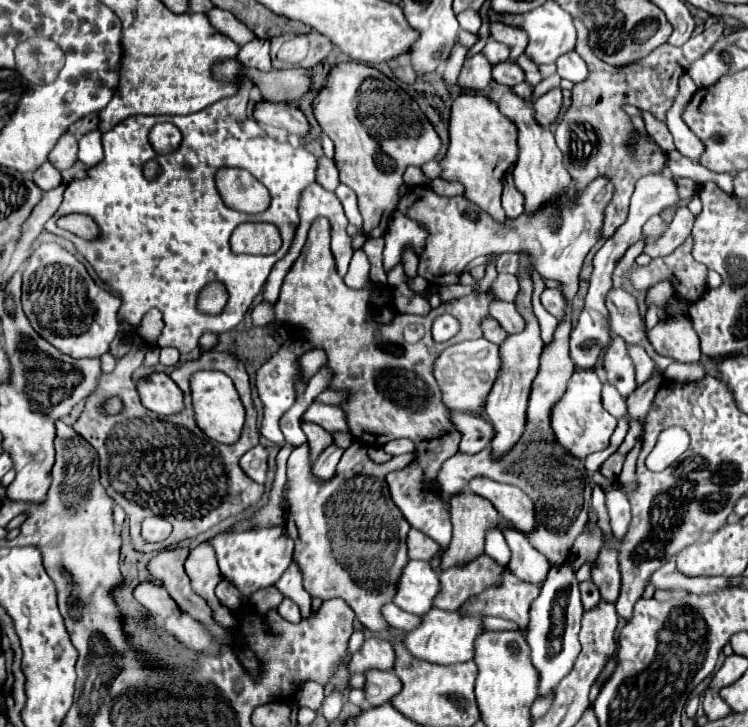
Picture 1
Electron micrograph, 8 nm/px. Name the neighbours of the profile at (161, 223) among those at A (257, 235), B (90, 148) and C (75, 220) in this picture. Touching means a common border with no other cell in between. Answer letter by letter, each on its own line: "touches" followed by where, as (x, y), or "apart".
A: touches (233, 231)
B: touches (103, 152)
C: touches (74, 233)

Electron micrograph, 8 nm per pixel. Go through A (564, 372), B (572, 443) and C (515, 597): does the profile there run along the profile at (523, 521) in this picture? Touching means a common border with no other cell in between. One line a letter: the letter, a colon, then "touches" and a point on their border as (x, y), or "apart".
A: touches (515, 486)
B: apart
C: apart

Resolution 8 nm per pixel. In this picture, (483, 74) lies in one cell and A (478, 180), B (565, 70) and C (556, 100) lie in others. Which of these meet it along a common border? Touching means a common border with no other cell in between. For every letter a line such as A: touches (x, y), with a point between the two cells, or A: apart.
A: touches (477, 92)
B: apart
C: apart

